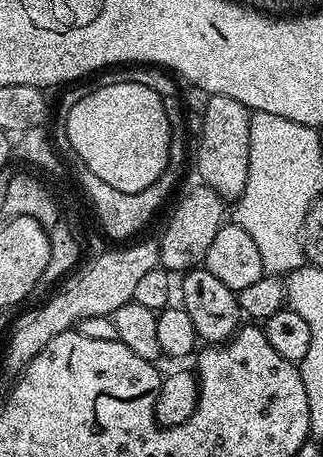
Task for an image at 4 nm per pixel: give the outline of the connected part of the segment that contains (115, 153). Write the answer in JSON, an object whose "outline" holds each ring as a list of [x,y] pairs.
{"outline":[[[119,79],[115,84],[95,87],[95,96],[87,96],[87,100],[71,112],[70,151],[75,151],[77,160],[87,160],[87,164],[91,164],[105,182],[117,182],[125,186],[127,192],[142,190],[159,177],[161,170],[169,167],[171,120],[167,117],[167,110],[168,105],[147,84]]]}

